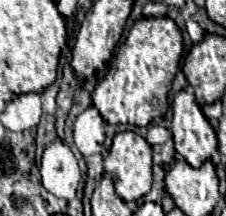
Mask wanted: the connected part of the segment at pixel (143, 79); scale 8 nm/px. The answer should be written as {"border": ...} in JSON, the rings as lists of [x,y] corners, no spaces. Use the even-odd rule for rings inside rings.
{"border":[[[170,17],[138,19],[122,47],[118,49],[112,67],[94,87],[92,105],[110,125],[148,125],[168,109],[168,91],[178,71],[184,43],[178,25]]]}

